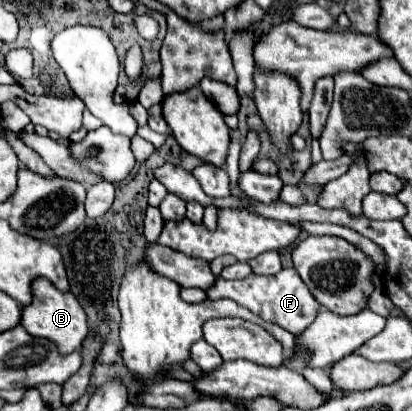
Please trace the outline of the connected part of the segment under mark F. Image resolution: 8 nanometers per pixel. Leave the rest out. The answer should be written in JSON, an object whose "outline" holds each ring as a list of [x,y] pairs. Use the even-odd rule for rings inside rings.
{"outline":[[[283,269],[271,277],[249,275],[249,279],[239,279],[239,281],[227,281],[223,277],[217,277],[215,285],[207,291],[207,297],[211,297],[211,299],[229,297],[229,299],[237,301],[239,305],[247,307],[251,313],[259,315],[261,319],[265,319],[269,323],[277,323],[293,335],[299,335],[299,331],[303,331],[307,325],[311,325],[315,315],[321,309],[319,303],[315,303],[315,297],[311,295],[311,291],[307,291],[307,285],[299,279],[295,269]]]}

